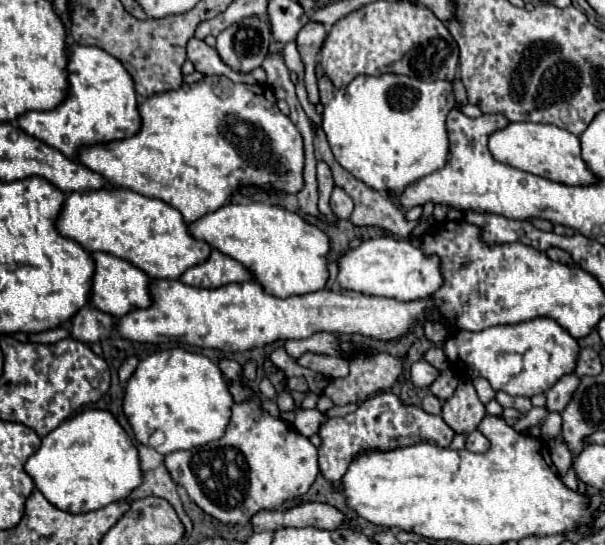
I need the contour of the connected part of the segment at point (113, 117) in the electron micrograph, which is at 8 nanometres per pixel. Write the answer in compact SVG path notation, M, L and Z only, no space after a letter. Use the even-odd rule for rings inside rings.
M73 43L69 57L69 97L53 111L29 111L19 117L19 127L29 133L31 137L47 143L49 147L61 151L67 159L79 163L79 153L85 147L93 145L107 145L111 141L121 141L127 137L133 137L141 129L141 117L139 117L139 105L137 105L137 93L135 93L135 81L131 81L131 73L115 61L109 53L105 53L99 47L83 47Z

